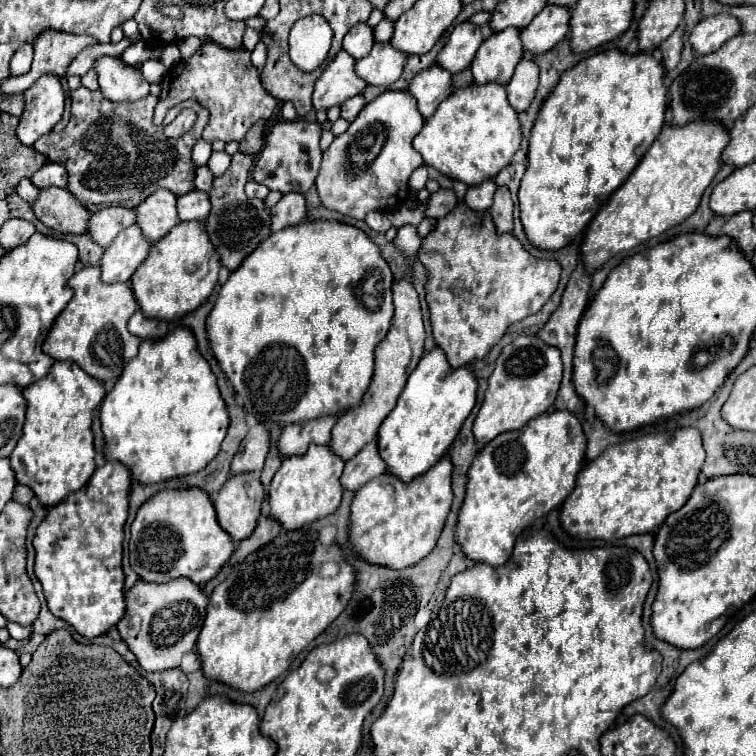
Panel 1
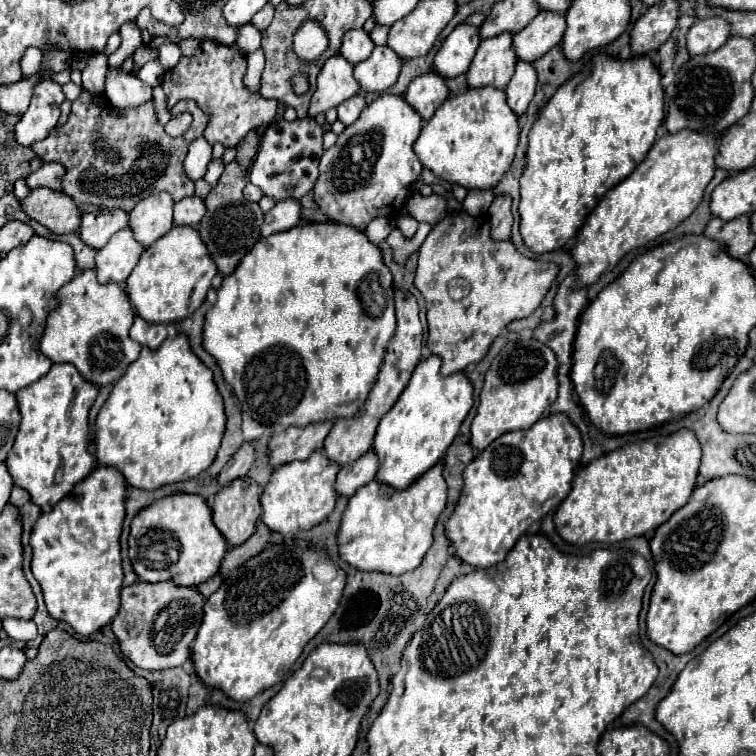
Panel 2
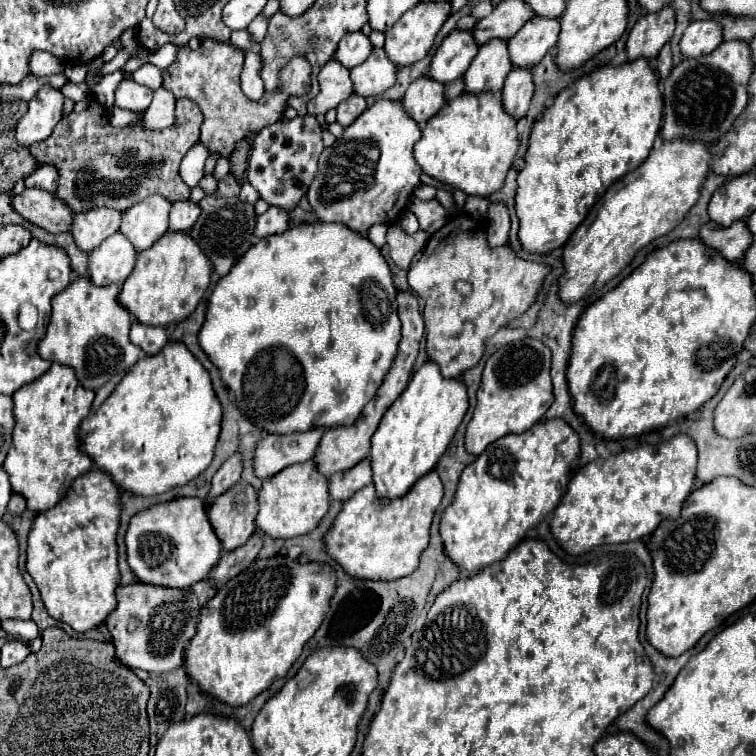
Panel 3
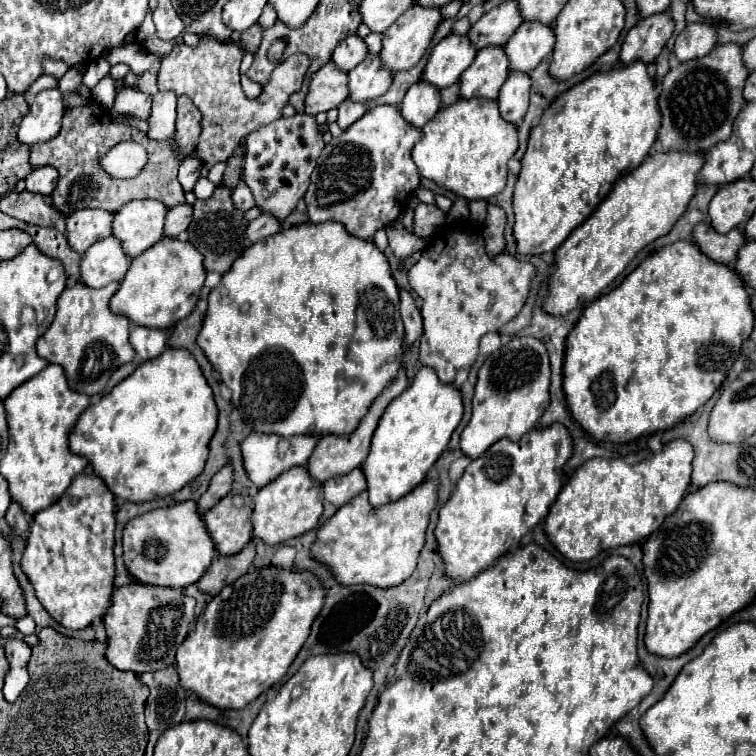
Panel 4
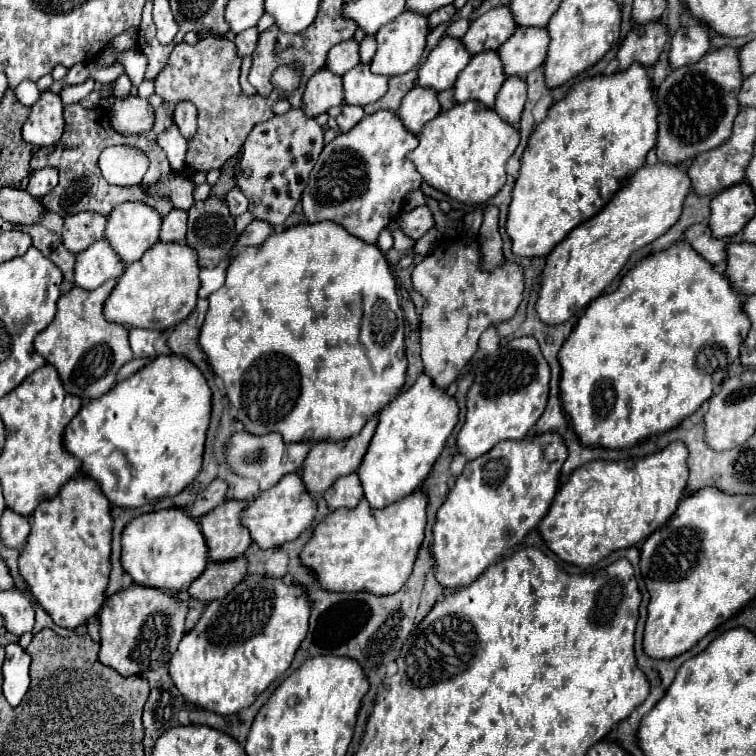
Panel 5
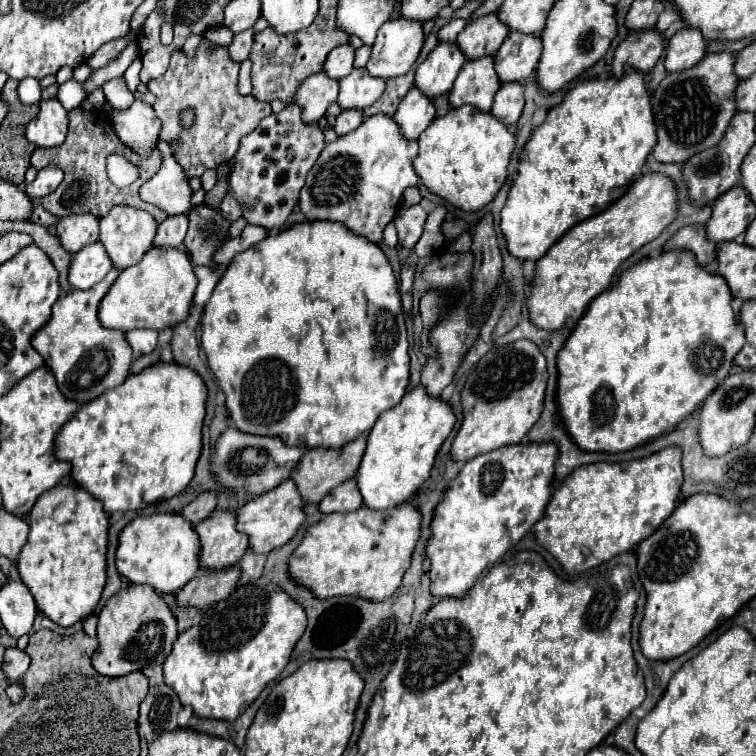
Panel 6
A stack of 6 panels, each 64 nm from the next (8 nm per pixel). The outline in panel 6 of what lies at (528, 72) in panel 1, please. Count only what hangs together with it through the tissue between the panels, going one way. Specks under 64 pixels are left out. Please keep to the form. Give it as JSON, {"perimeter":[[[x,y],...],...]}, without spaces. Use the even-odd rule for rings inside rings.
{"perimeter":[[[504,82],[494,96],[494,106],[490,112],[514,132],[522,108],[524,108],[524,86],[520,82]]]}

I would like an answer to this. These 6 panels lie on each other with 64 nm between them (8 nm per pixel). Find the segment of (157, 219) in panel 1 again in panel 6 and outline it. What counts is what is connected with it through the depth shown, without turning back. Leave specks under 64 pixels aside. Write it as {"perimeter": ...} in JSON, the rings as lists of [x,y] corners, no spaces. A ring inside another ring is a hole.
{"perimeter":[[[114,206],[106,216],[100,218],[100,242],[108,250],[114,266],[124,270],[132,264],[138,264],[142,256],[152,248],[156,226],[158,226],[156,218],[152,218],[152,214],[148,214],[146,210],[134,206]]]}

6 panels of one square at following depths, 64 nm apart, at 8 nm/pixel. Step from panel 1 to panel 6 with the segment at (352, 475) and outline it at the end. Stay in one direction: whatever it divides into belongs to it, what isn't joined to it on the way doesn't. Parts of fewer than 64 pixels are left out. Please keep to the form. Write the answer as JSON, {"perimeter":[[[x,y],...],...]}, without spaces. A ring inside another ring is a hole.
{"perimeter":[[[350,478],[348,482],[342,482],[320,502],[320,512],[330,514],[330,512],[352,512],[362,506],[362,494],[356,486],[356,480]]]}

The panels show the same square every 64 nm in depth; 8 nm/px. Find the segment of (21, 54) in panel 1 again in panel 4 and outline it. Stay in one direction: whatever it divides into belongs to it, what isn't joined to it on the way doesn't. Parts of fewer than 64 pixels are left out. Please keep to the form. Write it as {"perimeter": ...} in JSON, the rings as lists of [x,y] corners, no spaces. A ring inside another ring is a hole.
{"perimeter":[[[42,58],[42,74],[50,74],[54,78],[62,78],[68,72],[68,66],[60,60],[52,60],[52,58]]]}

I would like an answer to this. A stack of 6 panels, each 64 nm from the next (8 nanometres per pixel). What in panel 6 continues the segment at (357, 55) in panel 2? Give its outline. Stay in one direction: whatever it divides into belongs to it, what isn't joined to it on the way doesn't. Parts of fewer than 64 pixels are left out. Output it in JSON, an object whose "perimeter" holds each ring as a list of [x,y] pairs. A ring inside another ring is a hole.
{"perimeter":[[[350,44],[336,46],[336,50],[328,54],[324,64],[324,72],[336,80],[344,78],[344,74],[350,74],[352,68],[354,68],[354,48]]]}

